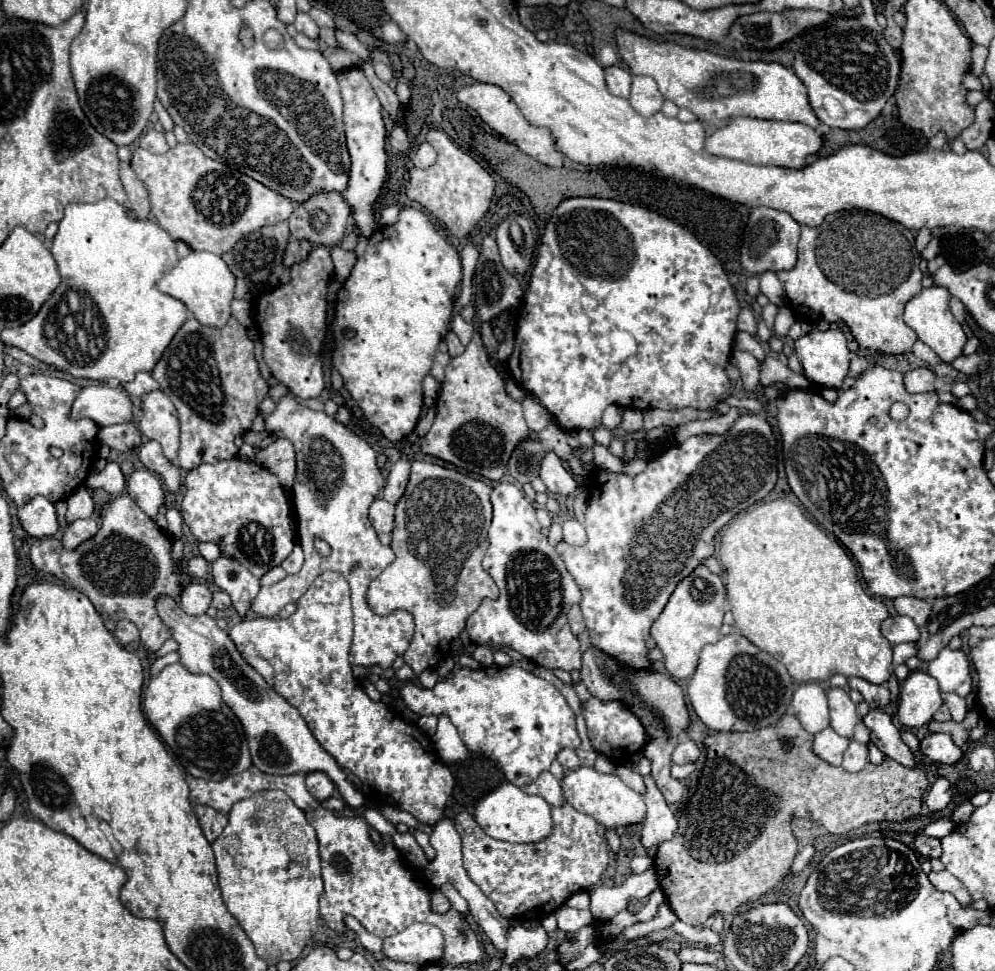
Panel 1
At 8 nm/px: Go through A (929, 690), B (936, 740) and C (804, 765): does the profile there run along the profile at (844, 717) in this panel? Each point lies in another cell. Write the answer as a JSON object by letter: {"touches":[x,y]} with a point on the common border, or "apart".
{"A":"apart","B":"apart","C":"apart"}

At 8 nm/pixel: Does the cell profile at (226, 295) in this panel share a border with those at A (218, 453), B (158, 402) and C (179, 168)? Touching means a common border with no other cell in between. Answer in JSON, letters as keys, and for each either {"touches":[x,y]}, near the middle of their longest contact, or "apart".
{"A":{"touches":[208,325]},"B":"apart","C":{"touches":[212,252]}}

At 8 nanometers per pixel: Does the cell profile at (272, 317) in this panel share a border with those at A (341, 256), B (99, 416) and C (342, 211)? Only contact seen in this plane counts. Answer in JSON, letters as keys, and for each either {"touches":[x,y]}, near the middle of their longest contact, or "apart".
{"A":{"touches":[332,262]},"B":"apart","C":{"touches":[321,245]}}

